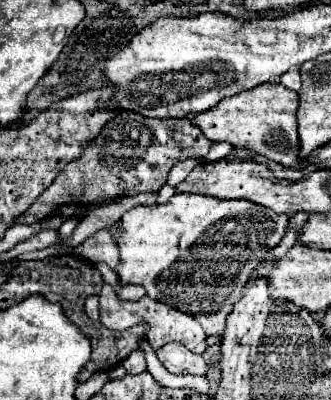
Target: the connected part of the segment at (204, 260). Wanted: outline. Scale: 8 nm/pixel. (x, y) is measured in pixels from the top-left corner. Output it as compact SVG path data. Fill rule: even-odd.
M191 193L173 195L167 203L157 207L133 207L119 219L119 265L115 273L121 285L141 285L147 297L171 305L195 317L207 335L221 335L225 319L251 277L251 269L259 265L269 249L273 249L285 235L291 215L275 215L251 201L215 201L215 197L199 197Z

